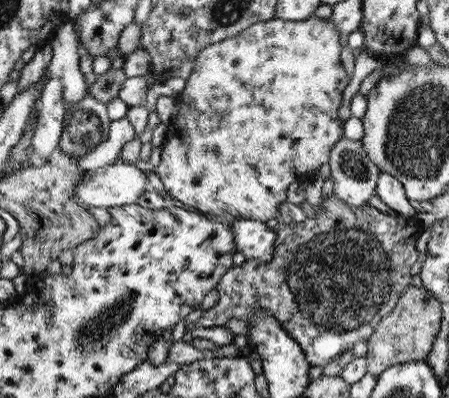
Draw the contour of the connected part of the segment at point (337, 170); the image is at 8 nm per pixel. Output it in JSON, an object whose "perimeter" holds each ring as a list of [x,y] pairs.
{"perimeter":[[[341,138],[332,150],[332,155],[328,165],[331,170],[331,180],[333,181],[334,196],[349,205],[368,204],[369,198],[376,193],[377,182],[380,170],[368,158],[367,151],[363,149],[361,141]]]}

